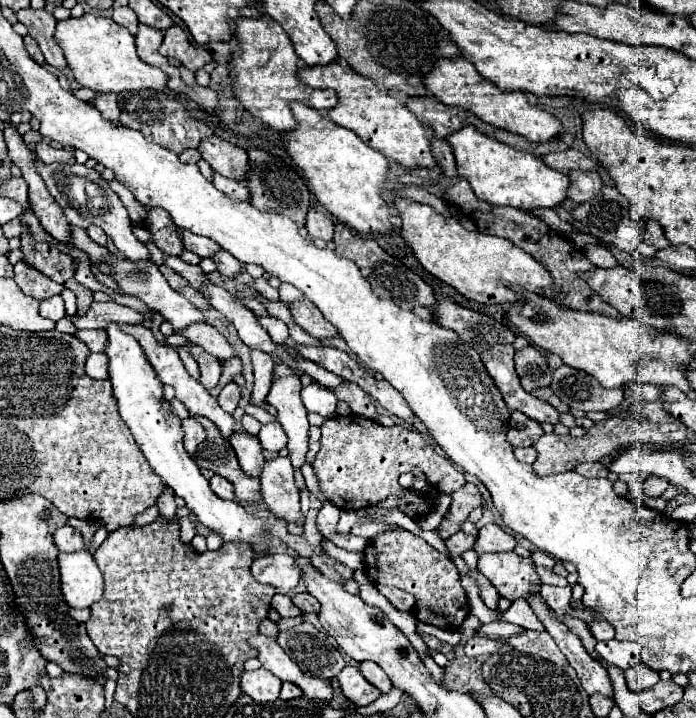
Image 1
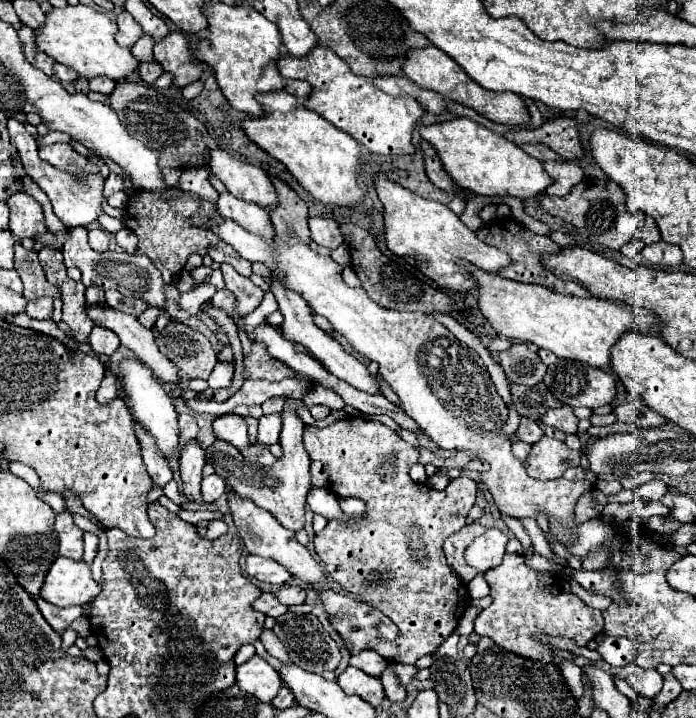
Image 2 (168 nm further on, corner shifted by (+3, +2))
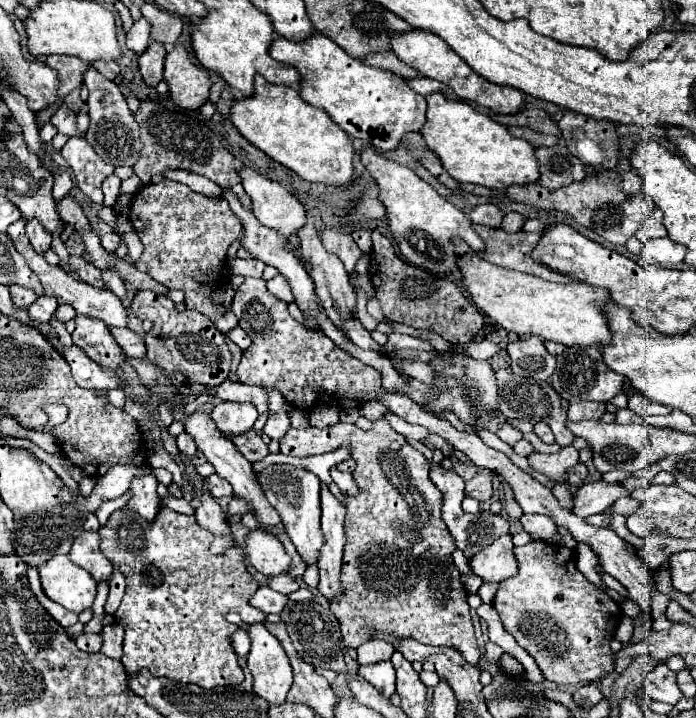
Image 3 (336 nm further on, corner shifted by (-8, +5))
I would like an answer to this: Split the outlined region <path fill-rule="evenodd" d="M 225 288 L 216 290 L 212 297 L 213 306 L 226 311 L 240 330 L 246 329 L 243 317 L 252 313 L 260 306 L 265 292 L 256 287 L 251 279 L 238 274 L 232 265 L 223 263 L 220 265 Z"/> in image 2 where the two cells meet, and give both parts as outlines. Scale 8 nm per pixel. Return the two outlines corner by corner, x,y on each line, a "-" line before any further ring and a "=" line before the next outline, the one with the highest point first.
223,263
220,265
225,288
228,288
236,298
236,311
239,315
246,317
260,306
265,292
256,287
251,279
238,274
232,265
=
228,288
216,290
211,301
213,306
226,311
227,315
234,320
234,323
236,323
236,326
238,326
240,330
246,329
243,316
239,315
236,311
236,298

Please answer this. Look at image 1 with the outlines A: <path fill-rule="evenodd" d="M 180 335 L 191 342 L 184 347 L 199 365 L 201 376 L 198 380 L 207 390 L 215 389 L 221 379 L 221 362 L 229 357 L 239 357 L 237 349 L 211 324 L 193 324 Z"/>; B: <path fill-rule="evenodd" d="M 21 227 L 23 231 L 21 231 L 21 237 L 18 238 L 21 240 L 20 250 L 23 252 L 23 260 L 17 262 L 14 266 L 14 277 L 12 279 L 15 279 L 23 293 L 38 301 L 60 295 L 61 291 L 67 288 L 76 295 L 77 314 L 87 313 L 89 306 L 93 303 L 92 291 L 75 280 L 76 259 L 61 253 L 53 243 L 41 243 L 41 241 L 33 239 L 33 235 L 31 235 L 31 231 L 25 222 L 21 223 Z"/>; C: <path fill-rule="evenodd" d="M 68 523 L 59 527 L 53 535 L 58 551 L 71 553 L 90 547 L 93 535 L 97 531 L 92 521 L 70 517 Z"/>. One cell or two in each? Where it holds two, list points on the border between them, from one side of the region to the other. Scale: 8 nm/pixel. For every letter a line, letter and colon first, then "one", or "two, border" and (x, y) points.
A: two, border (191, 343), (213, 354), (220, 362)
B: two, border (22, 261), (33, 266), (64, 287)
C: two, border (67, 524), (74, 526), (78, 530), (86, 547)

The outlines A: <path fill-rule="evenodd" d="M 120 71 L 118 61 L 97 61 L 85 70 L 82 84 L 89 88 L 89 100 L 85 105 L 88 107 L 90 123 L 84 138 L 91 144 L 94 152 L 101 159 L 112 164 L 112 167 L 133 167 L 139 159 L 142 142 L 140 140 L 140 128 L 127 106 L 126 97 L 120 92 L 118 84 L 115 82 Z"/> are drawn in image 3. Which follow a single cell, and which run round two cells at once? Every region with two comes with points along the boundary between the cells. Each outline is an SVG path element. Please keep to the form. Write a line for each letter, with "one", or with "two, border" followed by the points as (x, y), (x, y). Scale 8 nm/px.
A: two, border (93, 65), (102, 75), (114, 81)

